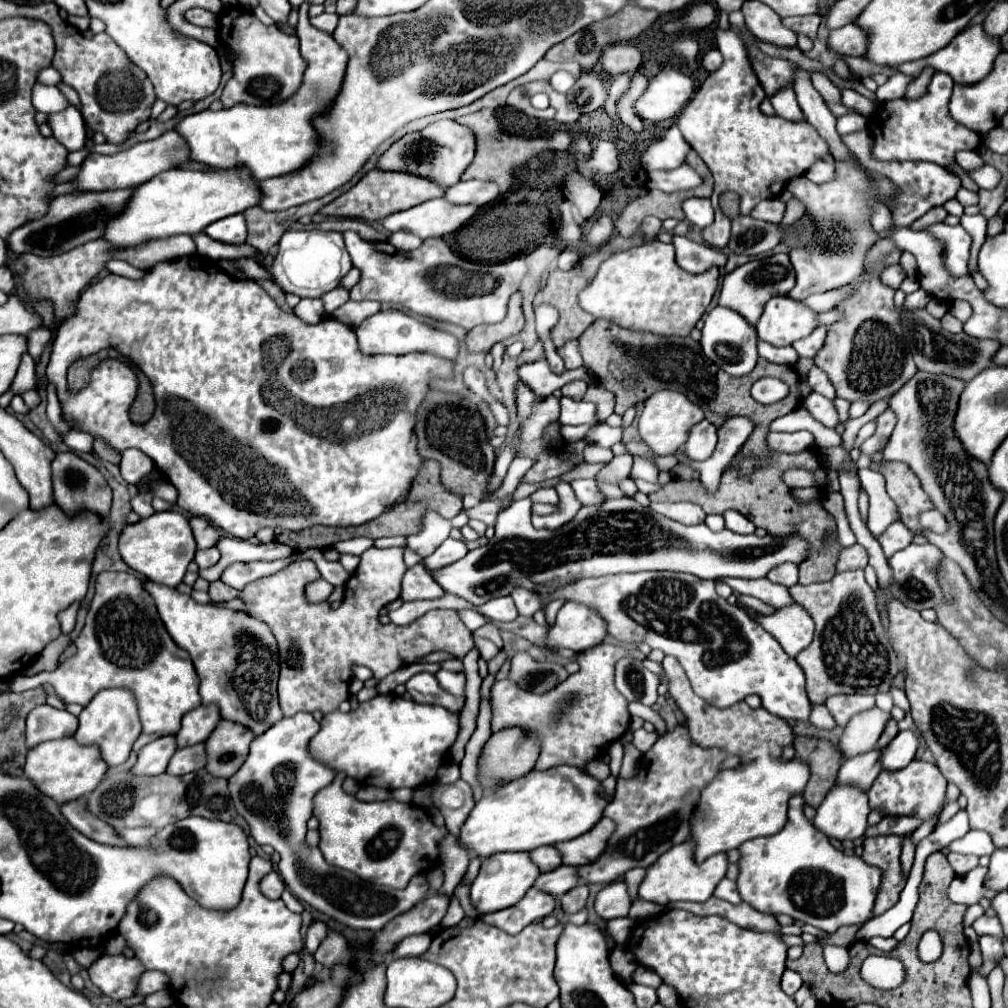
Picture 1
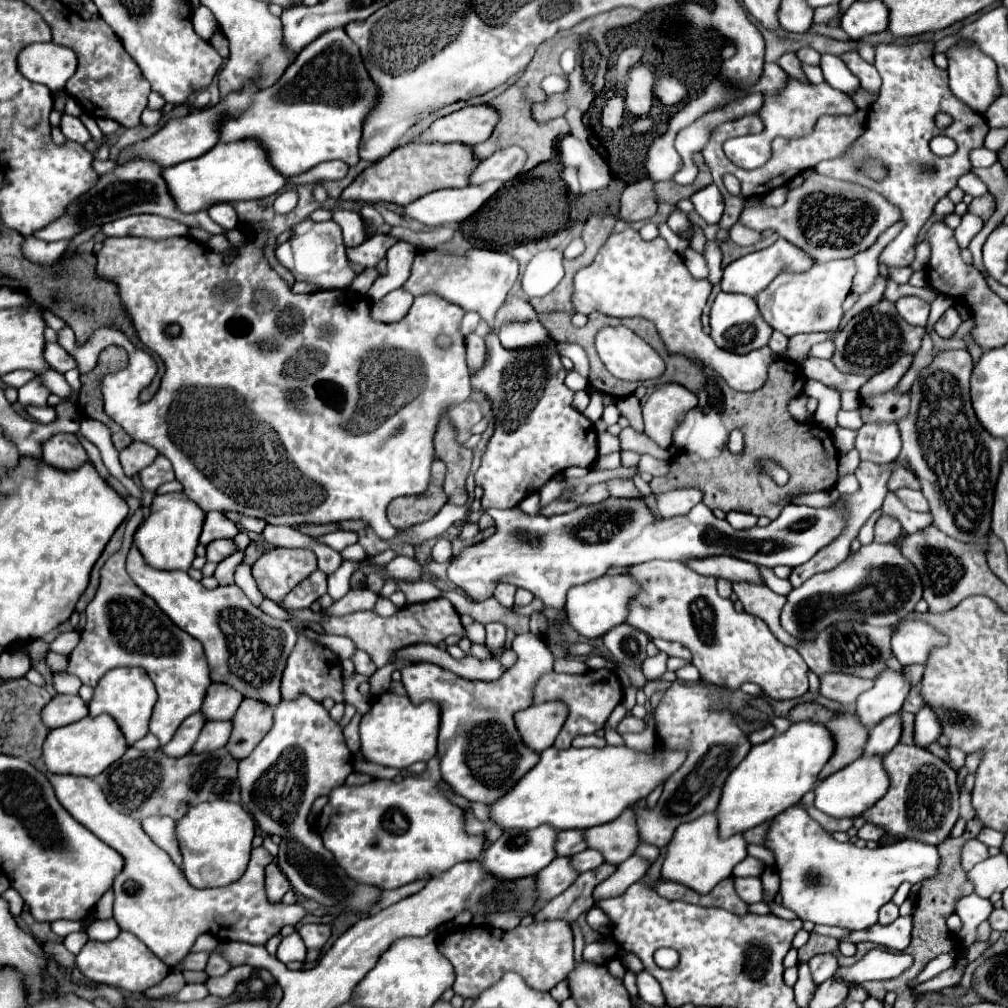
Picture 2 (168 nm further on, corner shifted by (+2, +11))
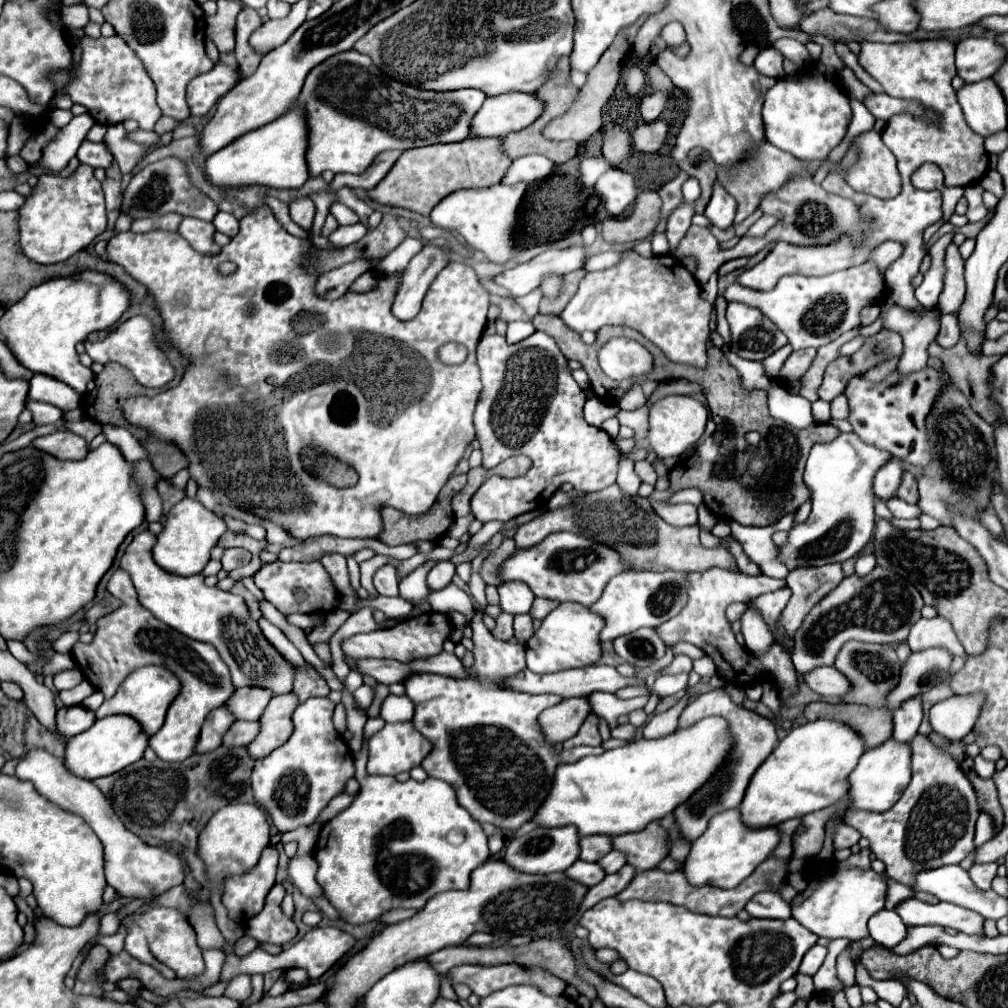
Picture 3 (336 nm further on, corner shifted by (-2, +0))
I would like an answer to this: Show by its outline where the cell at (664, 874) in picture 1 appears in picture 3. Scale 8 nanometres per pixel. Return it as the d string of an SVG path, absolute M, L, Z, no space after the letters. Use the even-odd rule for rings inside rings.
M736 808L726 810L722 814L716 814L710 820L706 832L692 842L682 872L692 886L708 884L714 888L734 888L736 884L746 880L756 870L756 866L770 856L778 840L780 840L780 834L776 828L750 830L742 824L740 812Z

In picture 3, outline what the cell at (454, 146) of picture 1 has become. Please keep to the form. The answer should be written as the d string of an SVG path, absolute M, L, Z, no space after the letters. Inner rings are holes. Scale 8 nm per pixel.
M508 92L494 98L486 98L480 112L476 112L476 116L472 118L472 132L468 134L468 138L504 138L510 132L530 126L540 114L542 114L542 102L536 100L534 94Z

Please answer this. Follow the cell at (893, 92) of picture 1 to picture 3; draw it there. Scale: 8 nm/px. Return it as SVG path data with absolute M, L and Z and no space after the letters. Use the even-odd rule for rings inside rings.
M986 30L988 36L964 38L956 44L956 70L964 82L978 82L994 76L1004 64L1004 46L998 44L998 32Z

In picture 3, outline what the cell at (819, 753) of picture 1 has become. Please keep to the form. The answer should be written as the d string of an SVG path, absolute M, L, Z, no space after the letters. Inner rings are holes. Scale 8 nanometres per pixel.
M814 702L804 710L804 718L812 720L836 720L848 724L864 740L864 750L884 744L892 736L892 714L886 708L866 708L856 704L826 704Z

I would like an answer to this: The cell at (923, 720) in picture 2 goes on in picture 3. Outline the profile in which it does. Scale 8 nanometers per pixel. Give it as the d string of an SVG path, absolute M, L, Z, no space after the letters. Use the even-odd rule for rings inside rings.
M952 696L930 708L930 726L936 734L950 742L962 740L974 726L984 698L974 696Z

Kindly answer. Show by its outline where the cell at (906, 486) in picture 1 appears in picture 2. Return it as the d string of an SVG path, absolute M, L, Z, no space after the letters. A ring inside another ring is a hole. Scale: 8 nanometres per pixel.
M896 467L896 471L892 473L890 481L888 481L888 489L890 491L896 491L896 489L902 489L902 487L908 487L908 489L920 489L920 483L916 479L916 475L906 469L906 467Z

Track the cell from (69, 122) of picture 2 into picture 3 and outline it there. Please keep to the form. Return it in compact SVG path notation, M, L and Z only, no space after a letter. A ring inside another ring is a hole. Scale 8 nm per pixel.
M84 140L78 148L78 160L92 166L92 168L108 168L112 162L112 154L108 152L108 148L100 142L90 142Z

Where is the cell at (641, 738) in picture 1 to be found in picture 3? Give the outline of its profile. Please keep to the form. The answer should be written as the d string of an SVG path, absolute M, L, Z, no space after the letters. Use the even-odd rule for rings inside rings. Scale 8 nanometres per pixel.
M632 724L616 726L616 728L612 730L612 736L614 736L614 738L622 738L622 740L632 740L634 734L636 734L636 726L632 726Z

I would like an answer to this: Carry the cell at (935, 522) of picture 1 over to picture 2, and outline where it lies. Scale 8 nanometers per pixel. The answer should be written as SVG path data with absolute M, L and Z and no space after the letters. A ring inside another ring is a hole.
M898 489L898 491L894 491L894 495L912 511L928 511L928 501L924 499L924 495L920 491Z

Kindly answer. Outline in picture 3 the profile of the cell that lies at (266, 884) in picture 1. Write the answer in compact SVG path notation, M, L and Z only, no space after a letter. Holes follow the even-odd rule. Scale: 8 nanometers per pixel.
M276 884L270 890L270 894L266 896L264 910L248 920L246 934L256 938L260 944L268 942L268 944L284 946L286 942L292 942L296 938L296 934L298 934L298 928L292 922L292 918L284 916L282 908L280 908L284 896L286 896L284 886Z

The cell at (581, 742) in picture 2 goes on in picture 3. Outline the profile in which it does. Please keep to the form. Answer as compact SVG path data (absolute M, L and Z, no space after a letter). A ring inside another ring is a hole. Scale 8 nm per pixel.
M542 508L528 512L506 522L504 528L491 538L471 562L472 573L468 586L479 607L472 620L476 624L472 666L476 680L454 680L438 674L414 674L404 682L406 694L416 706L412 722L434 744L434 750L424 758L422 768L428 772L428 776L448 782L454 788L460 806L464 806L474 820L490 822L502 830L518 830L534 816L550 790L558 762L576 762L588 754L604 752L602 746L576 746L572 750L562 750L558 756L554 748L544 742L536 718L542 710L556 706L562 698L556 694L534 696L498 686L498 680L514 676L526 668L524 646L496 640L484 626L482 616L488 603L484 592L486 584L478 576L480 566L488 554L500 546L505 532L530 522L545 510Z

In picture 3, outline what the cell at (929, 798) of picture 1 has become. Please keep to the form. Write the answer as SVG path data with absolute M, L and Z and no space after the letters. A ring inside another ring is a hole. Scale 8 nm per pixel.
M916 734L914 740L910 742L910 748L912 748L912 780L908 788L902 792L900 800L888 812L882 814L848 812L846 816L846 824L854 826L864 838L870 840L872 854L886 864L886 876L906 886L912 886L912 876L918 870L938 868L944 864L960 864L960 860L974 850L972 844L974 824L980 814L974 788L950 754L938 750L924 734Z

